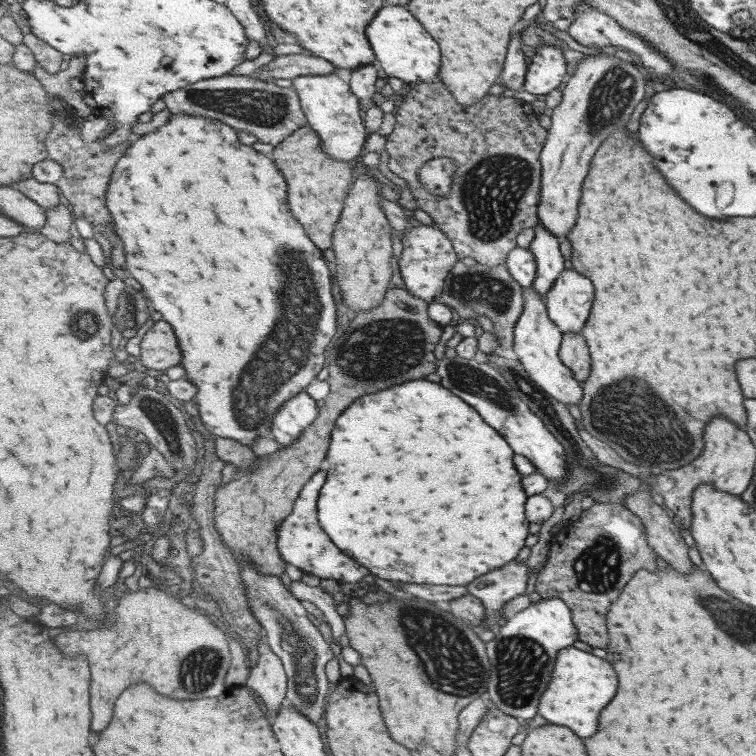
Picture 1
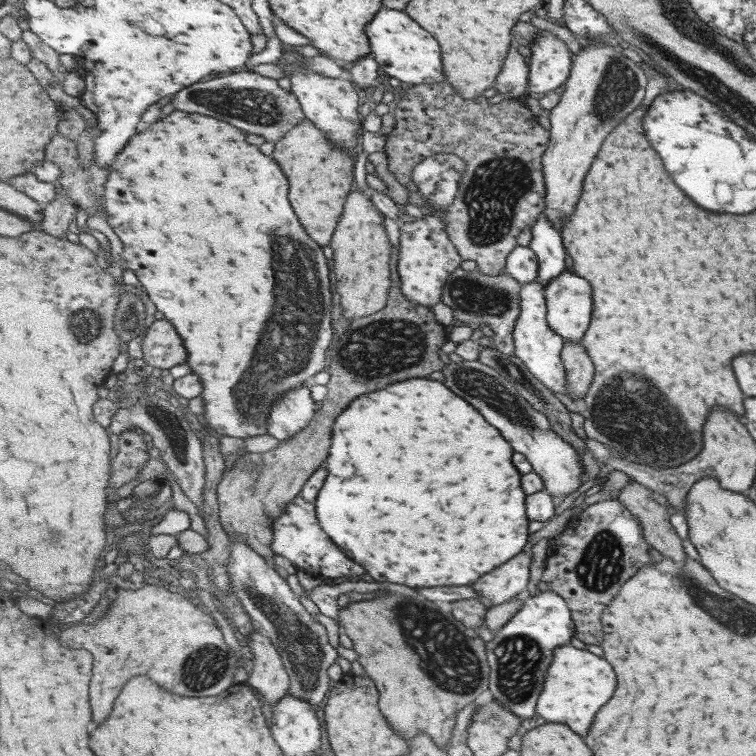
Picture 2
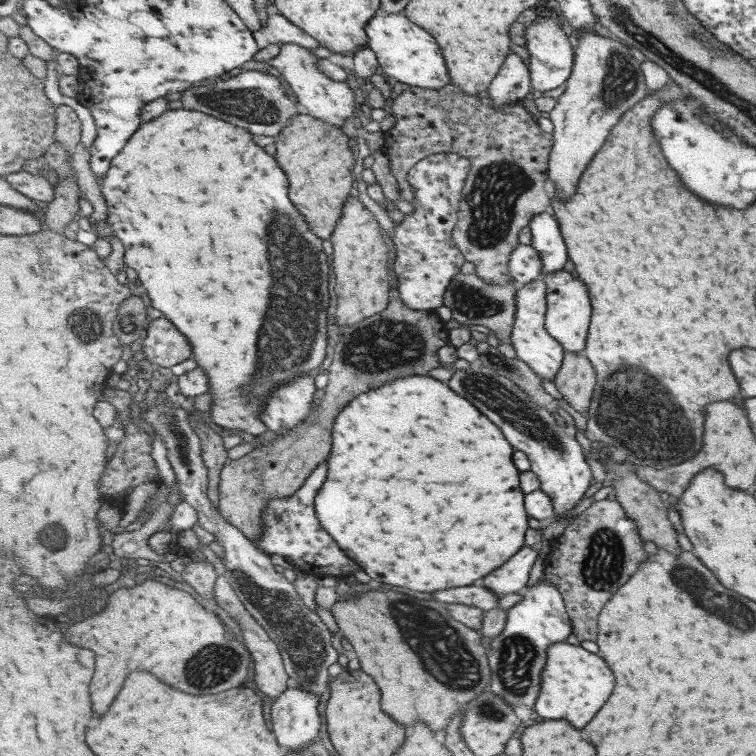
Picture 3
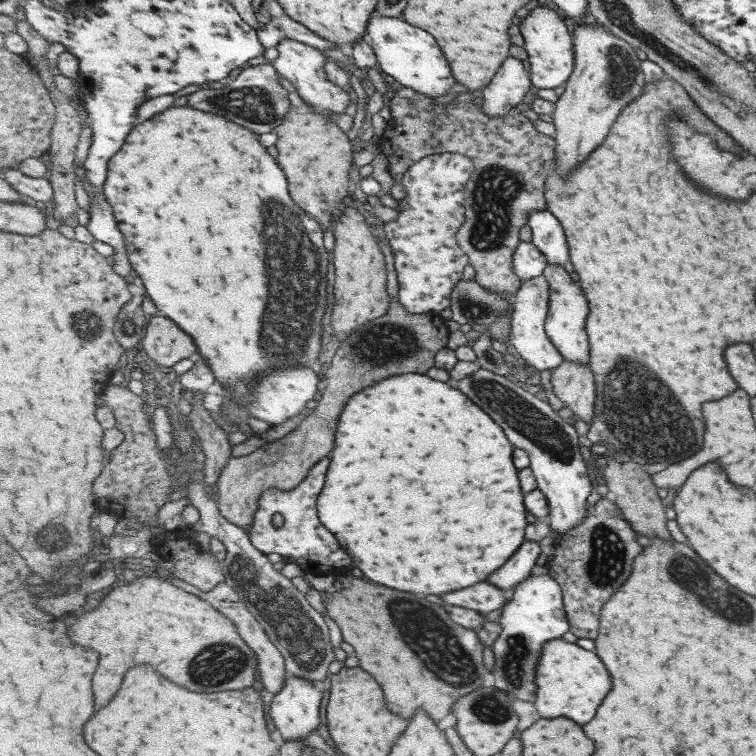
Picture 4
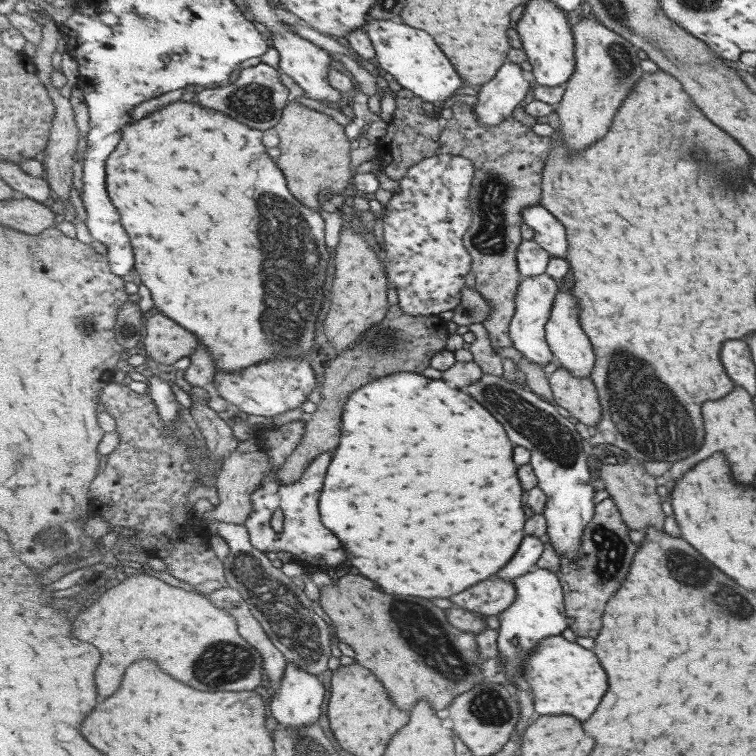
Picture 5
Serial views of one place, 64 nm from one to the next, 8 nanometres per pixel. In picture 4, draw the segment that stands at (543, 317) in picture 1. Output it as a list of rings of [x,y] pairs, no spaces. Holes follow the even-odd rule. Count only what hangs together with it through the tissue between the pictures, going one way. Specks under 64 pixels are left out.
[[[543,274],[537,278],[524,281],[513,300],[513,314],[511,316],[512,331],[510,342],[518,354],[525,360],[525,365],[535,371],[555,371],[566,362],[557,345],[549,339],[545,329],[550,308],[552,286]]]

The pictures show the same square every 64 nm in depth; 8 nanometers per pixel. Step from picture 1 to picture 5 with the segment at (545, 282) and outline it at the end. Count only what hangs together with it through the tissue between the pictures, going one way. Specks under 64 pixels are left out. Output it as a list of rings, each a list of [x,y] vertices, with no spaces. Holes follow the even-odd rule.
[[[531,206],[523,210],[524,222],[535,230],[535,242],[545,248],[550,256],[566,258],[569,244],[565,226],[545,206]]]

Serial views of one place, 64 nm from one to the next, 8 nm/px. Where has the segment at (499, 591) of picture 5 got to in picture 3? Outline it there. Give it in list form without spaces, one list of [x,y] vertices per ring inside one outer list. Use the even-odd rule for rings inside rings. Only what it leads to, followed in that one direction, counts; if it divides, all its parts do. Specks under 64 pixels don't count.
[[[463,586],[463,588],[449,588],[449,590],[437,590],[433,592],[433,598],[439,602],[447,602],[447,605],[455,603],[475,605],[484,611],[495,609],[499,604],[499,594],[491,592],[485,586]]]

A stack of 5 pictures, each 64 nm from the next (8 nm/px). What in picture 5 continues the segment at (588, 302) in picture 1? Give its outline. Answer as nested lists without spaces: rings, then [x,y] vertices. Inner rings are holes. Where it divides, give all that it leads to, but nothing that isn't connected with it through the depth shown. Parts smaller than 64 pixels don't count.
[[[550,257],[550,263],[547,267],[547,274],[551,274],[555,278],[559,291],[557,291],[556,302],[552,307],[552,317],[546,326],[547,339],[555,357],[558,359],[558,366],[568,368],[575,377],[592,377],[593,368],[595,367],[595,352],[593,352],[593,344],[589,336],[585,334],[584,326],[582,326],[582,308],[580,300],[573,295],[571,290],[571,282],[565,282],[565,276],[569,274],[570,263],[567,258]]]

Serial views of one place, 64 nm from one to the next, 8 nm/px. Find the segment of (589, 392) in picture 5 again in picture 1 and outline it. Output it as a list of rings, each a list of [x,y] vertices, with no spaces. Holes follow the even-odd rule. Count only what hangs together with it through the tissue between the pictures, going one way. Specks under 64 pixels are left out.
[[[564,334],[560,350],[563,362],[572,368],[581,384],[591,375],[592,360],[587,339],[581,334]]]

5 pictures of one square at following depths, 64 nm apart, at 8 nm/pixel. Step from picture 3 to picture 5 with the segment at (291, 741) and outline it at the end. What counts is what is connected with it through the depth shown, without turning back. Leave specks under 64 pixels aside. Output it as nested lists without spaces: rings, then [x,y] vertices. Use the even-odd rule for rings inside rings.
[[[288,664],[269,709],[285,728],[301,730],[319,722],[325,696],[327,688],[321,683],[321,675],[309,674],[295,664]]]

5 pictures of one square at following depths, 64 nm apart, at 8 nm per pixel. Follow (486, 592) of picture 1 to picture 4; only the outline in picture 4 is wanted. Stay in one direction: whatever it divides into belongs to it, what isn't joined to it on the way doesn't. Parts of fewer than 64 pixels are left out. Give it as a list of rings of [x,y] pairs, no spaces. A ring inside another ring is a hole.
[[[525,540],[519,552],[501,570],[497,570],[497,574],[491,574],[489,582],[503,590],[513,592],[521,582],[525,582],[535,573],[539,554],[541,546],[538,542]]]

